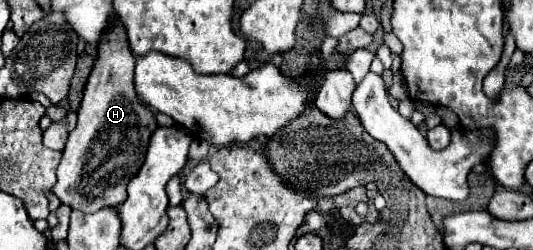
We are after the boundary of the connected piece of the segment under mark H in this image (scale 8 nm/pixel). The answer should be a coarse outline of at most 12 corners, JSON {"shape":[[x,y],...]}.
{"shape":[[126,29],[108,31],[52,187],[84,213],[124,203],[154,113]]}

